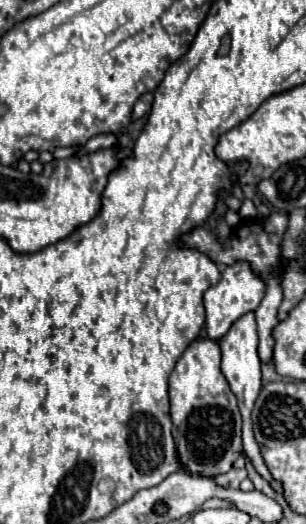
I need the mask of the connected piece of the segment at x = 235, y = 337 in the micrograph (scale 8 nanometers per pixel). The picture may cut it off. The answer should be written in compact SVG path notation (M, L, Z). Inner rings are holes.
M248 313L240 317L230 331L220 339L220 349L222 349L222 373L226 381L230 383L232 393L238 399L238 407L242 420L246 425L250 425L252 405L260 393L262 387L262 373L260 373L260 357L258 357L258 333L256 333L256 321L254 313Z

